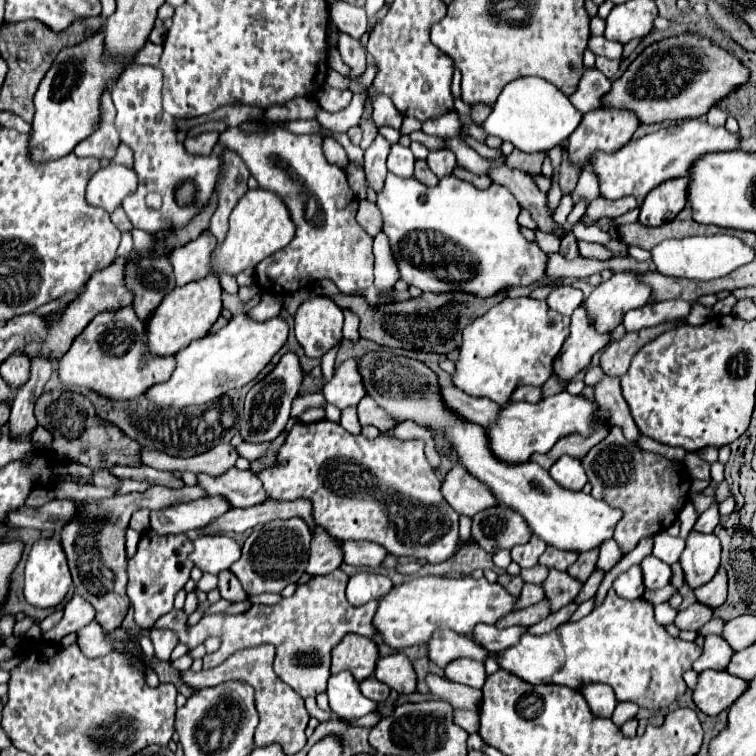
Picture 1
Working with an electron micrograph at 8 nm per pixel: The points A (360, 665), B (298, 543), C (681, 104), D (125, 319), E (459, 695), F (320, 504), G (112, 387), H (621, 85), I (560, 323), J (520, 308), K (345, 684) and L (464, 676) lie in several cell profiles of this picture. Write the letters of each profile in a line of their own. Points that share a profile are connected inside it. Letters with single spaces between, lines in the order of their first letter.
A
B
C H
D G
E
F
I J
K
L

